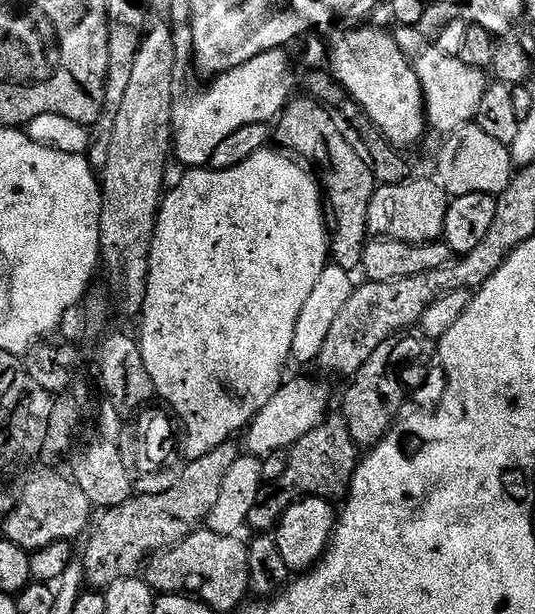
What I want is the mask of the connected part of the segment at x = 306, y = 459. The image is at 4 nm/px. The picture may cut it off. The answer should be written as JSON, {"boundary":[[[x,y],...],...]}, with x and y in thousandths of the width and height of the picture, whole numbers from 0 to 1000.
{"boundary":[[[615,678],[600,692],[587,695],[587,702],[564,708],[564,715],[557,715],[557,721],[536,733],[527,774],[518,783],[499,785],[482,800],[475,826],[467,826],[462,860],[473,862],[469,866],[479,871],[507,870],[533,832],[568,809],[598,809],[622,819],[649,811],[669,756],[665,736],[665,717],[654,708],[641,678]]]}

